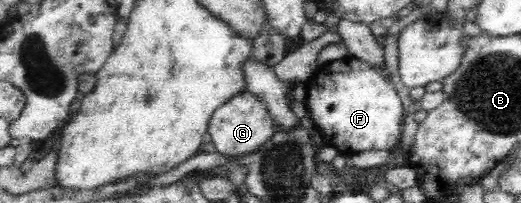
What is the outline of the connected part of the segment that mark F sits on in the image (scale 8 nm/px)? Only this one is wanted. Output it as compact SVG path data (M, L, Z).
M347 54L326 65L318 66L316 72L304 83L306 110L314 128L322 134L323 144L333 146L342 154L365 150L396 150L401 143L404 111L402 101L394 85L384 72L372 68L367 62Z

